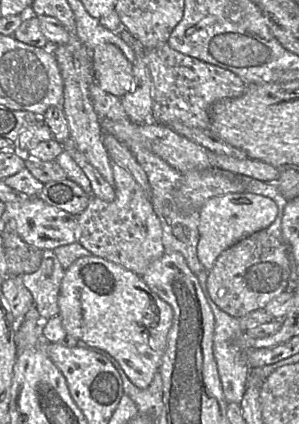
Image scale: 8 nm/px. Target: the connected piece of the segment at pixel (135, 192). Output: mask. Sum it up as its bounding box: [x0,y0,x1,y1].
[77,160,164,276]

